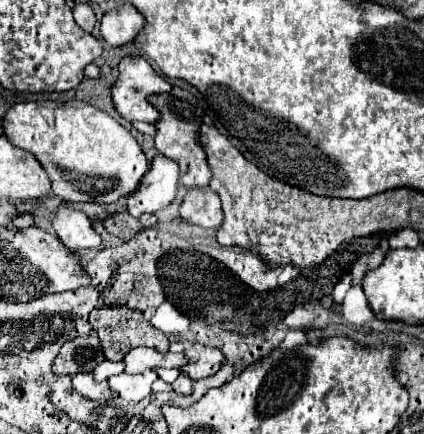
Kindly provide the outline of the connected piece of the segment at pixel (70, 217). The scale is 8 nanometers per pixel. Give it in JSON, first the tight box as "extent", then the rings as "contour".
{"extent":[52,204,102,250],"contour":[[[66,204],[58,206],[52,214],[52,228],[70,250],[98,248],[102,244],[100,234],[94,230],[92,218]]]}

